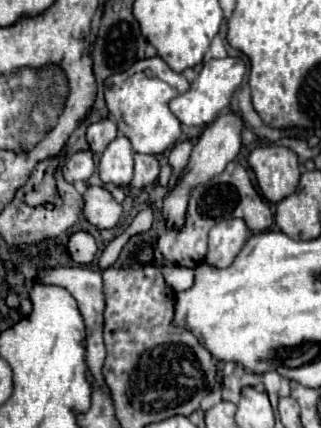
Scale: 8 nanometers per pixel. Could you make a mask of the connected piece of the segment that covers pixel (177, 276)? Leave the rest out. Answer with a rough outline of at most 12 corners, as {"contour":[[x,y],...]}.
{"contour":[[162,266],[162,276],[176,292],[194,286],[194,270]]}

